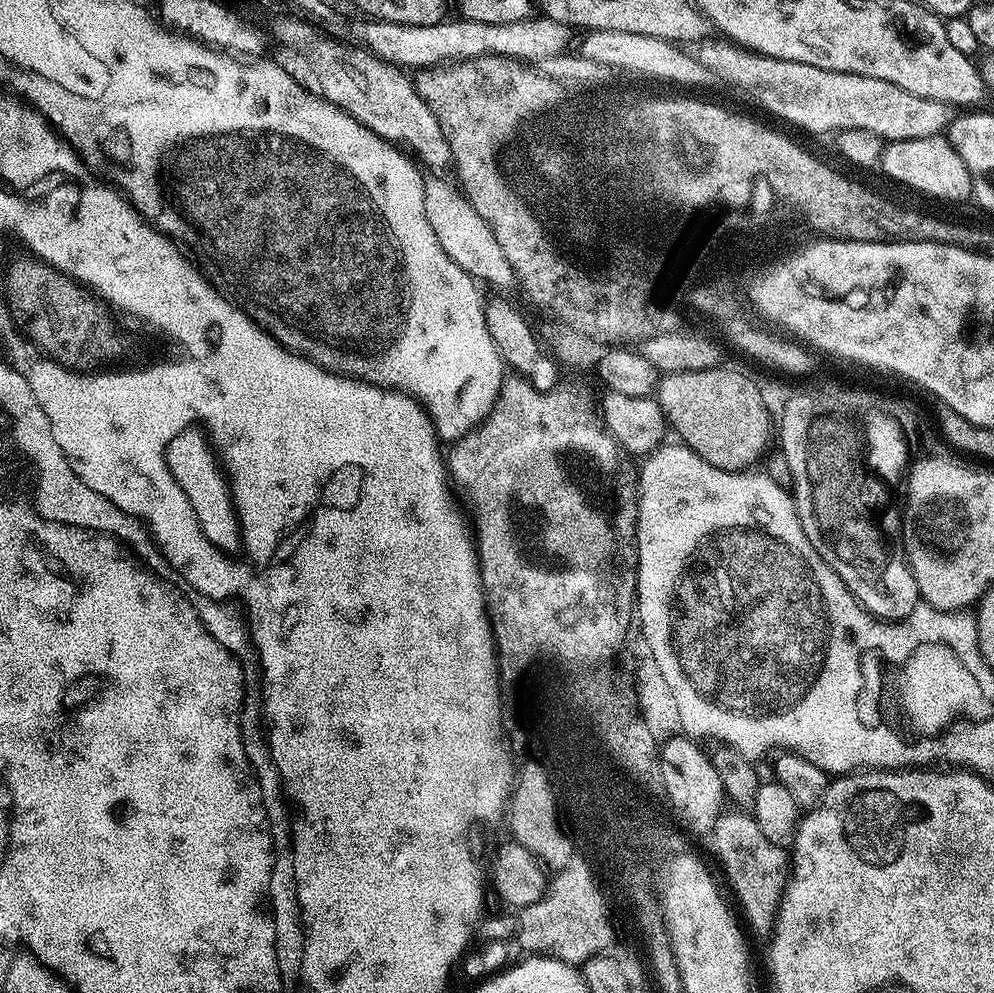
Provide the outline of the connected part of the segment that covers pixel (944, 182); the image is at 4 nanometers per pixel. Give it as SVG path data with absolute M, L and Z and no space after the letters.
M944 134L891 141L884 150L883 168L890 179L924 196L937 196L940 200L964 200L972 196L972 179L966 170L966 162L962 162L958 150Z

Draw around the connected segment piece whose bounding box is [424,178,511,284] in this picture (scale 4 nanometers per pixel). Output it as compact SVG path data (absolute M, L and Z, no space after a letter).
M451 179L424 181L424 205L426 206L426 222L430 222L430 230L434 230L434 238L438 238L438 246L457 266L472 279L483 282L500 283L504 276L511 275L511 268L502 254L502 248L494 238L490 226L482 222L482 217L474 206L465 198L463 191Z

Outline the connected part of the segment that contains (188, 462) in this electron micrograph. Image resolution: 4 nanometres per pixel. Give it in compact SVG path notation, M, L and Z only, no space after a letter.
M191 428L176 435L168 443L164 460L167 462L171 476L178 482L182 492L186 494L188 505L194 510L195 517L198 518L203 536L220 551L232 554L241 545L239 521L236 518L235 507L225 479L211 454L203 433L198 431L200 430Z

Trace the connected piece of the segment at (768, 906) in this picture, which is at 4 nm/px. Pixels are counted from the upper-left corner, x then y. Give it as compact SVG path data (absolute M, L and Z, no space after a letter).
M744 810L725 811L716 819L715 826L712 827L710 839L712 848L716 851L716 856L720 859L720 864L724 867L724 876L728 879L728 884L732 887L732 892L736 895L736 900L740 903L739 911L744 911L743 919L748 919L747 927L757 932L764 938L771 937L772 928L776 925L776 911L780 909L780 897L784 895L784 888L790 879L790 852L787 847L770 842L766 834L758 826L755 815Z

